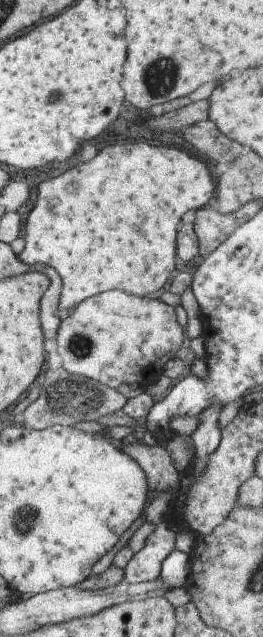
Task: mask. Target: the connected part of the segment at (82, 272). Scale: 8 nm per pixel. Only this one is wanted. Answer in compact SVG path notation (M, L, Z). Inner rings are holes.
M127 142L127 144L105 146L99 152L101 154L97 154L97 158L93 158L93 162L85 162L85 166L73 166L73 170L65 170L65 174L57 172L57 176L49 176L47 180L40 182L36 188L35 205L28 212L23 224L24 245L16 257L28 265L47 264L47 266L51 266L51 268L57 270L59 278L63 280L63 284L61 284L61 296L59 296L59 308L61 310L69 310L75 304L83 302L85 298L101 294L105 290L121 290L121 292L127 292L127 294L133 294L133 296L149 296L149 294L157 292L167 282L171 270L175 268L173 240L175 240L177 220L187 210L201 208L205 202L209 202L209 198L214 196L214 190L216 189L211 184L211 174L207 170L207 167L205 167L205 164L201 160L189 156L183 150L173 148L173 146L153 146L153 144L145 144L145 142Z

